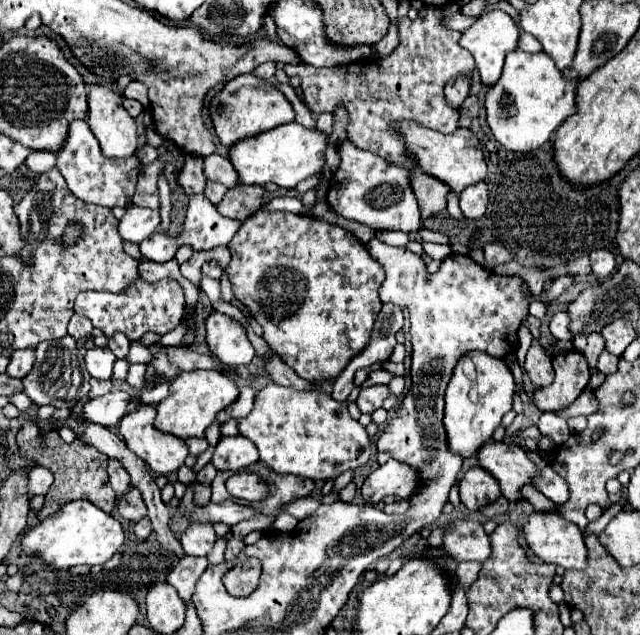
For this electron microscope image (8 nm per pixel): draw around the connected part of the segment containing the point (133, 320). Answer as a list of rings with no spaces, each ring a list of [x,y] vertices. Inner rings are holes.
[[[139,277],[135,283],[131,283],[131,287],[127,287],[127,291],[121,291],[119,295],[109,291],[83,291],[75,299],[75,313],[85,315],[93,327],[101,329],[107,337],[113,333],[123,333],[129,341],[139,341],[149,331],[165,335],[175,329],[185,315],[185,295],[177,279],[165,277],[161,281],[149,283]]]

